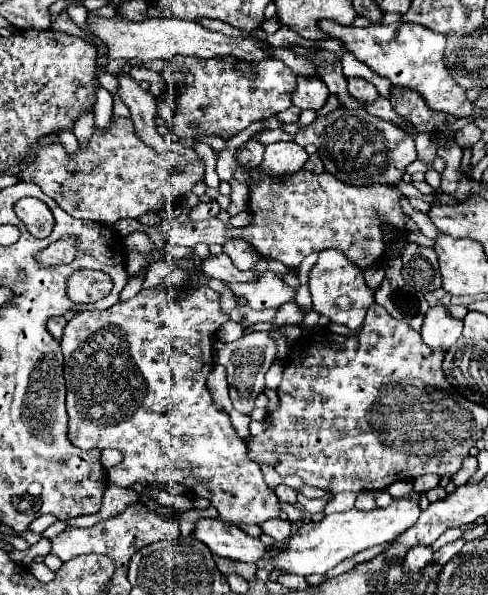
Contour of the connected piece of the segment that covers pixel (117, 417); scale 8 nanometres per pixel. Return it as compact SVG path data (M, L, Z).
M145 288L141 290L137 296L133 296L131 300L119 302L109 310L91 310L91 312L79 312L73 320L67 322L63 338L61 338L61 348L63 348L63 356L65 356L65 380L67 380L67 412L69 412L69 430L67 430L67 438L71 440L73 446L81 448L81 450L91 450L91 448L117 448L123 452L123 460L121 464L113 466L107 470L107 480L111 484L129 488L131 484L139 482L139 484L185 484L187 488L191 488L197 496L207 496L209 502L219 510L219 518L223 518L225 522L231 524L261 524L269 518L267 512L267 502L273 504L273 514L271 518L279 516L279 500L275 496L275 492L263 482L263 474L259 464L251 464L251 460L247 460L245 456L245 442L235 434L233 426L231 426L231 418L227 412L219 412L219 408L213 404L211 394L205 386L207 374L213 368L213 336L215 330L227 322L227 316L221 314L219 308L219 294L213 292L211 288L179 288L179 298L175 296L175 290L171 288Z

